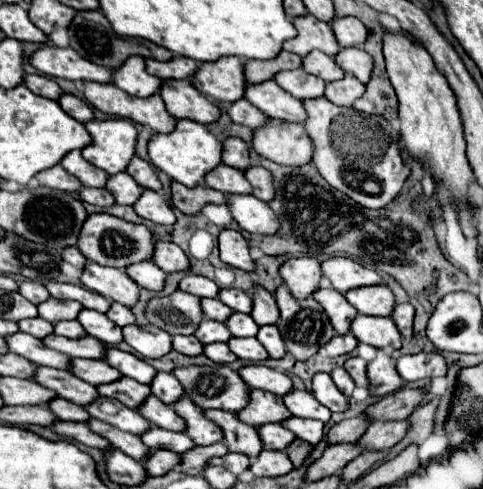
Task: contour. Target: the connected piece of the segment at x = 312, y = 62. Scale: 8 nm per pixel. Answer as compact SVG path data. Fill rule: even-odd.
M319 50L309 52L307 56L303 56L303 70L309 74L315 74L319 78L323 78L325 82L331 80L339 80L343 78L343 70L335 64L335 60Z

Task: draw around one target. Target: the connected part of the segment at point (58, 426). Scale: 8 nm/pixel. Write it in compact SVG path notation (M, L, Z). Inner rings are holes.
M57 420L57 422L53 422L49 428L51 428L55 434L63 436L63 438L71 438L71 440L81 442L81 444L91 446L91 448L107 450L107 448L111 446L105 438L97 436L95 432L91 432L89 426L83 424L83 422L63 422L63 420Z

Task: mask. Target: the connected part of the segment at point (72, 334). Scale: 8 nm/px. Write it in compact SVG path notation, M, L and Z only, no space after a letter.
M77 320L57 322L57 324L55 324L55 334L65 336L65 338L83 338L83 336L87 336L85 328L83 328Z

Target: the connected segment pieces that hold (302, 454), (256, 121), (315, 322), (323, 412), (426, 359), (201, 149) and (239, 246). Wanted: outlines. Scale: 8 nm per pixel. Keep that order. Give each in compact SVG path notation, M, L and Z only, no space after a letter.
M295 438L295 440L285 448L285 452L287 452L289 460L291 460L295 466L301 466L301 462L307 458L307 454L311 452L311 448L313 448L311 444L307 444L307 442Z
M235 100L235 104L227 108L227 114L233 122L243 124L247 128L259 128L267 122L267 116L261 110L257 110L253 104L249 104L247 100Z
M281 284L275 292L273 292L275 300L277 300L277 306L279 306L279 332L283 336L283 342L285 342L285 348L287 352L291 352L297 360L305 362L307 358L311 358L323 344L327 344L333 336L333 326L327 318L327 314L323 312L321 304L315 302L313 298L307 298L307 300L297 300L291 296L291 292L287 290L285 284Z
M291 390L287 396L283 396L283 404L293 416L299 418L315 418L321 422L329 422L331 418L331 410L319 404L315 396L307 390Z
M419 352L419 354L409 354L401 356L397 360L397 372L405 382L411 380L423 380L423 378L435 378L435 376L445 376L447 366L441 354L431 352Z
M177 120L173 132L169 134L153 134L147 146L149 158L153 166L163 170L173 180L185 186L203 184L203 176L221 164L221 142L199 122L193 120Z
M221 230L219 234L219 256L221 262L241 268L241 270L253 270L253 260L249 256L249 246L241 232L237 230Z

